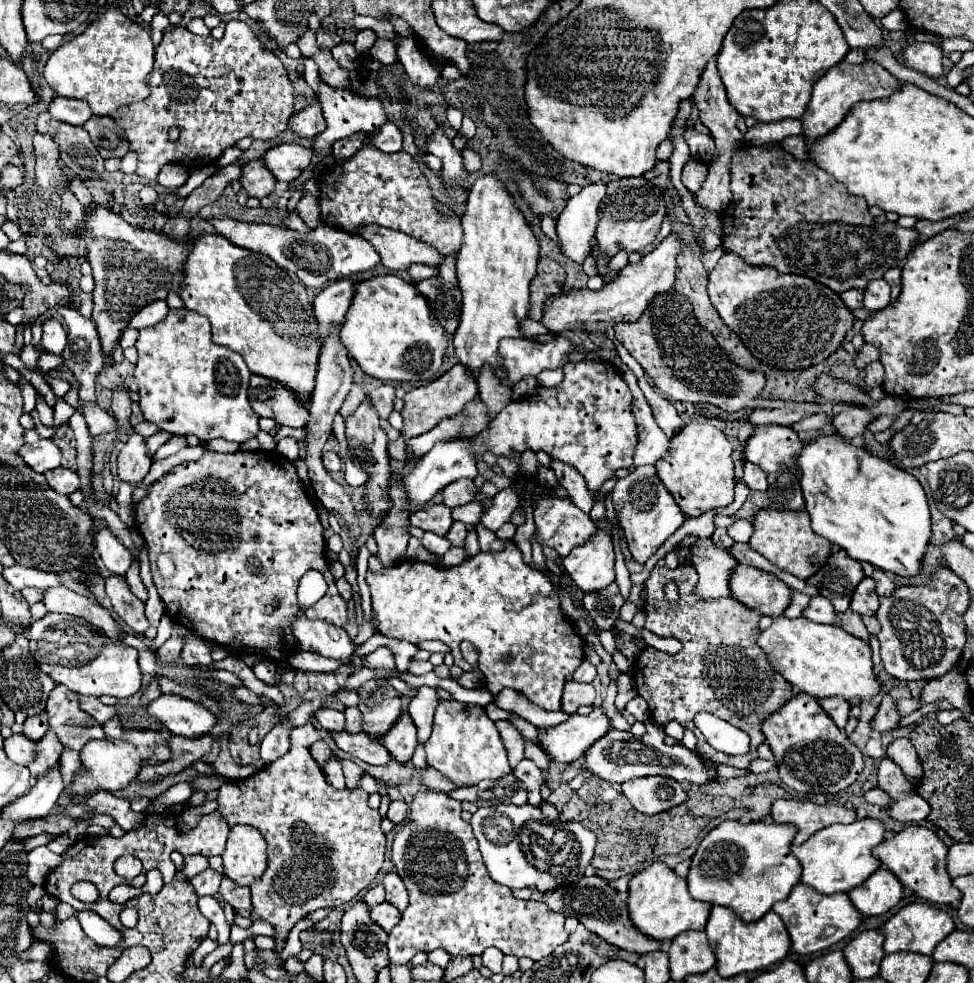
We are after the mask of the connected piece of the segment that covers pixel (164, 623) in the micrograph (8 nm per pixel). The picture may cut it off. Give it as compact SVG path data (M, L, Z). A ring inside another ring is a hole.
M164 613L159 626L157 627L157 635L152 642L153 647L160 647L162 646L166 640L170 637L171 630L173 628L173 621L170 619L167 613ZM172 623L172 624L171 624Z

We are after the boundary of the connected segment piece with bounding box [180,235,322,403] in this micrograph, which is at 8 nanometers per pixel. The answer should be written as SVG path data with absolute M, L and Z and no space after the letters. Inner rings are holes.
M220 235L196 237L184 271L186 287L180 297L190 311L208 317L212 341L240 353L254 375L278 381L306 403L314 389L322 347L306 287L266 255L234 247Z

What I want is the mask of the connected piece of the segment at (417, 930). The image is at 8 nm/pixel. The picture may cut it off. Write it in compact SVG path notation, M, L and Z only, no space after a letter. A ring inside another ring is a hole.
M418 793L412 801L408 821L396 833L392 845L392 861L396 873L402 877L408 889L410 905L404 911L402 921L392 929L388 937L390 963L408 963L418 951L430 953L434 949L444 949L452 957L482 955L488 947L498 947L504 955L510 953L516 957L530 957L532 961L548 957L558 945L568 939L568 931L564 929L566 915L550 911L544 903L538 901L520 901L512 897L508 887L492 881L482 861L472 827L470 823L462 821L460 811L460 803L450 799L446 793Z

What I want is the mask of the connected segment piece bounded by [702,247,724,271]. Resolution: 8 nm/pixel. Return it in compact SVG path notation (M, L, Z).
M718 247L716 251L702 251L702 261L704 261L704 267L706 267L706 271L712 271L714 269L714 265L718 263L718 259L722 257L722 247Z

